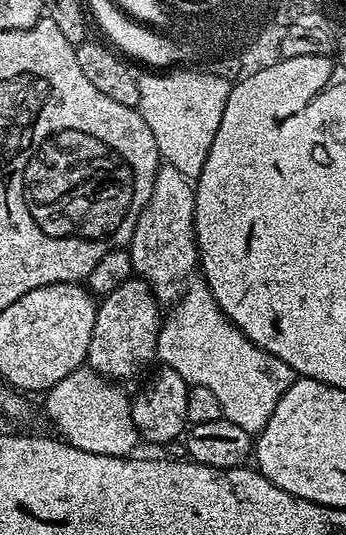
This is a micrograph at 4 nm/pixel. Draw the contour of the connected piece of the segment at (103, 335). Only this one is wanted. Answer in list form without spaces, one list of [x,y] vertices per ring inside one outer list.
[[[130,278],[123,286],[111,290],[97,304],[95,326],[91,330],[91,346],[87,357],[88,367],[101,377],[114,382],[124,382],[128,376],[141,372],[149,363],[157,360],[157,339],[163,323],[157,317],[159,305],[146,280]]]

